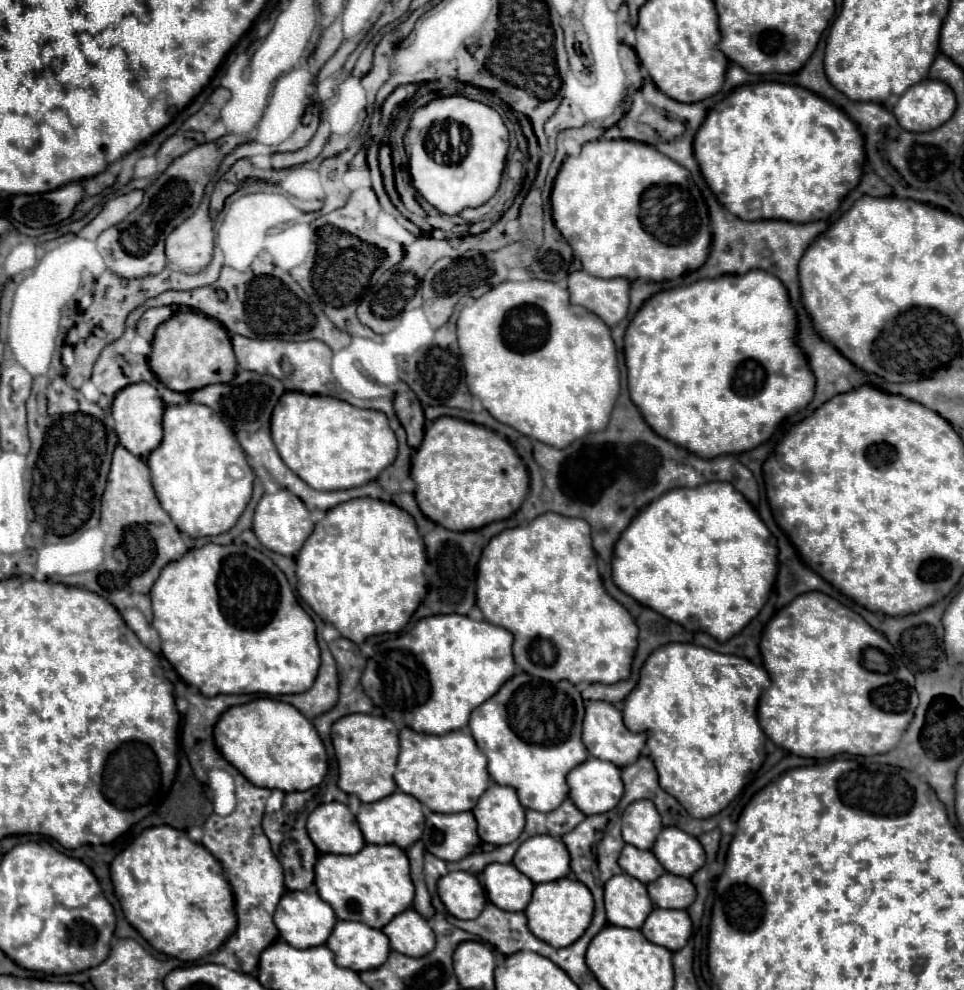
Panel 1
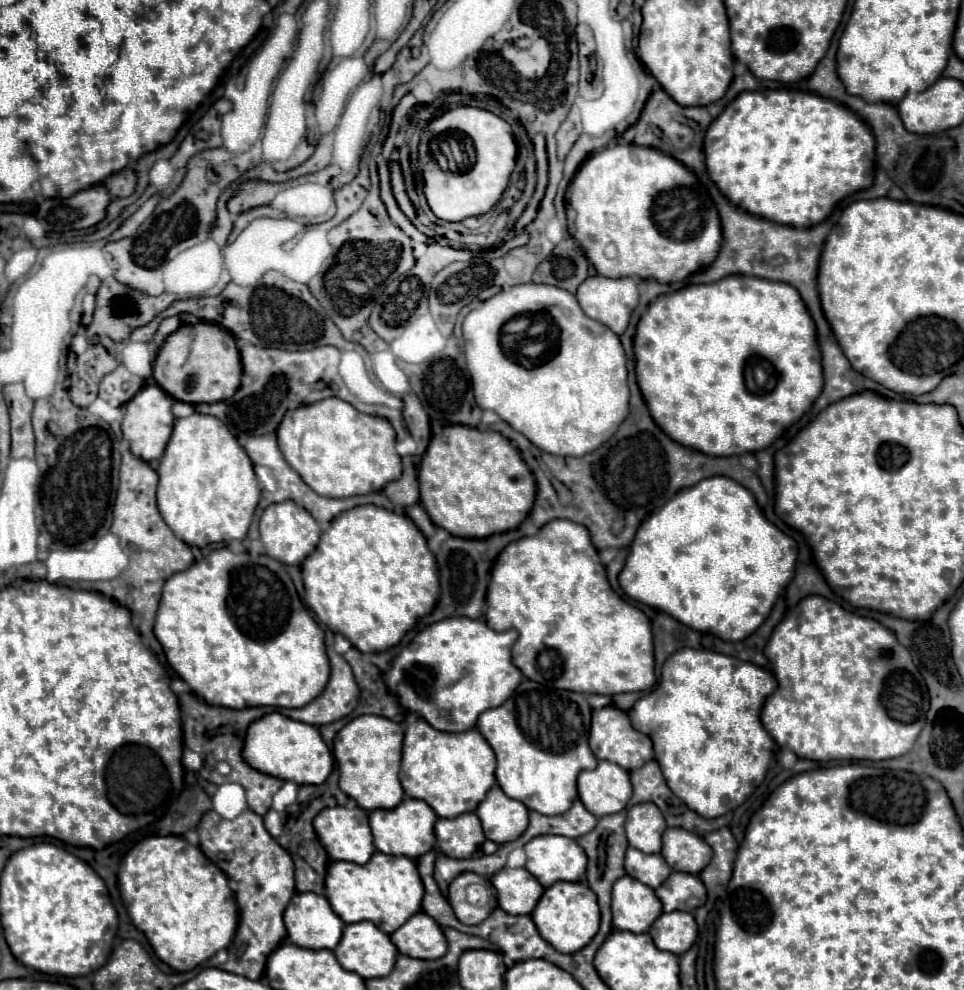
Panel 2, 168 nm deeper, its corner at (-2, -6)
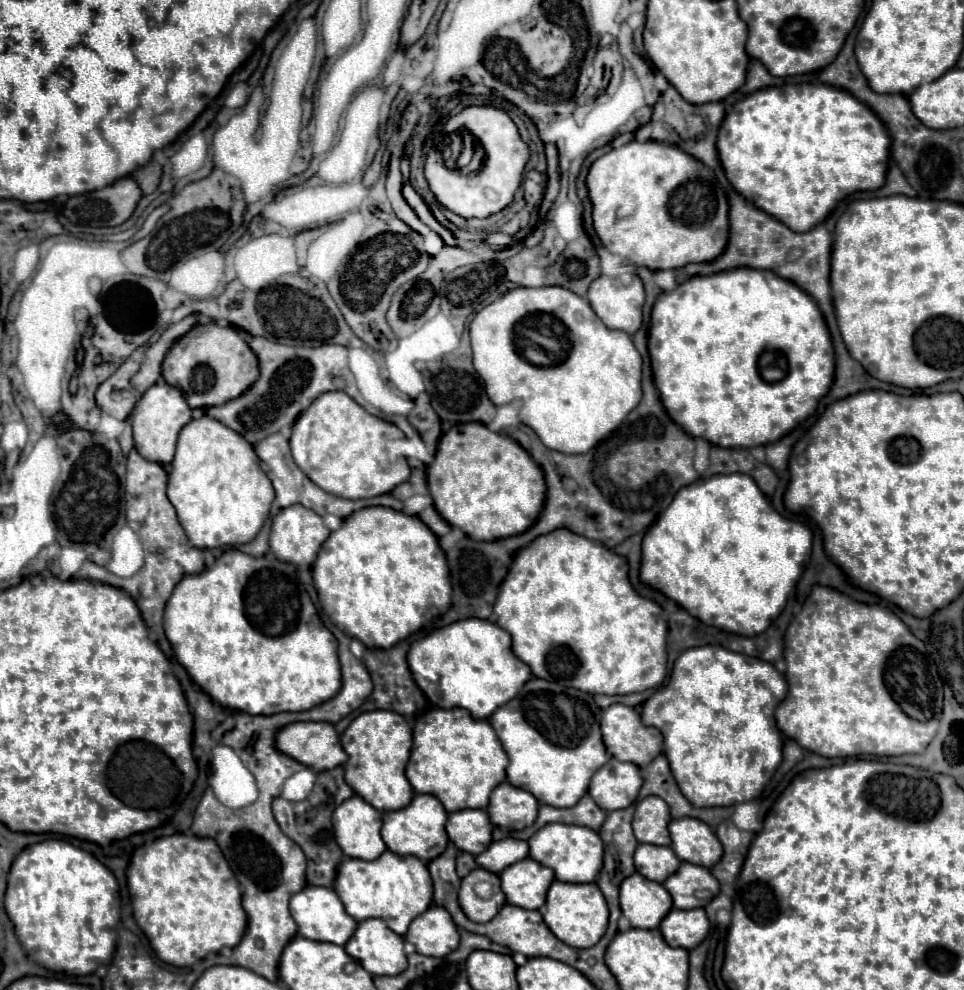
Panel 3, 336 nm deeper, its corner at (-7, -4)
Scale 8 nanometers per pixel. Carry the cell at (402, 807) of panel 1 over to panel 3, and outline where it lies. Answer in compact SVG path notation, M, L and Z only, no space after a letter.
M416 794L406 808L394 810L394 812L384 812L382 838L388 846L388 850L392 850L396 854L412 854L424 862L430 862L436 856L440 856L448 846L448 834L444 828L446 818L448 818L448 812L440 804L440 800L436 800L436 796Z

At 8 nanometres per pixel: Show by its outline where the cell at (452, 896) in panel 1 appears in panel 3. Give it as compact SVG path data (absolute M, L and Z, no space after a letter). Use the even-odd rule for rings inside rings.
M474 868L462 880L462 886L460 886L460 892L458 892L458 900L460 900L460 906L462 906L464 914L472 922L488 922L488 920L492 920L498 914L498 910L506 904L506 896L504 896L504 892L500 888L498 874L488 872L484 868ZM476 882L490 882L492 884L492 896L490 898L480 898L474 892L474 884Z

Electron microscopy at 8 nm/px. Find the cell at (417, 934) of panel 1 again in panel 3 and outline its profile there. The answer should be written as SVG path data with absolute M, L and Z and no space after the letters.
M430 906L414 918L404 938L424 956L446 956L460 944L460 934L452 916L440 906Z

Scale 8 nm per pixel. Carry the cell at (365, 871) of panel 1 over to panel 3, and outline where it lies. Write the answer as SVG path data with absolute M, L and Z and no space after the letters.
M390 850L372 862L344 858L334 890L354 920L380 918L400 936L404 936L408 924L432 904L432 878L426 862L416 856L400 856Z

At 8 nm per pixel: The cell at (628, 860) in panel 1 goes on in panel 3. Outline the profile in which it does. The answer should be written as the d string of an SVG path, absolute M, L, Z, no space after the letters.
M638 844L634 854L636 870L654 882L664 882L680 866L678 856L668 846Z

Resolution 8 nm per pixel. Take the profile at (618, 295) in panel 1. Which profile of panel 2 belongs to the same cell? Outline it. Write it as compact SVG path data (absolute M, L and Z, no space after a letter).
M591 276L579 284L577 300L581 310L611 328L621 336L629 324L631 312L639 302L637 284L633 278L603 278Z

